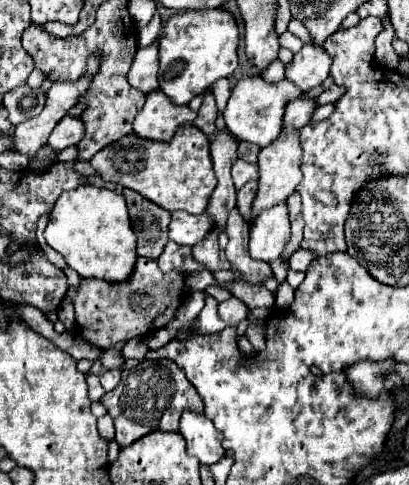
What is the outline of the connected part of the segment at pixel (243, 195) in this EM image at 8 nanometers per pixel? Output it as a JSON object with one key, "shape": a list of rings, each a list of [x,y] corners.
{"shape":[[[250,182],[250,184],[244,184],[242,190],[238,190],[238,200],[236,200],[236,206],[240,210],[240,216],[244,218],[244,222],[250,220],[250,210],[252,210],[252,202],[256,198],[256,192],[258,192],[258,182]]]}

